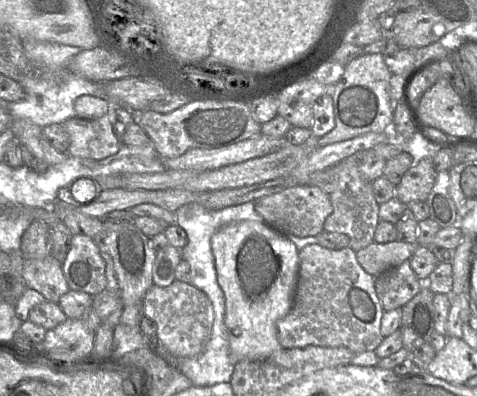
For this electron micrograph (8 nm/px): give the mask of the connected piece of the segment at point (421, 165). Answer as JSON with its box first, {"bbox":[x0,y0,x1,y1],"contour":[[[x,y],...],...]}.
{"bbox":[396,158,437,205],"contour":[[[432,158],[420,160],[403,175],[396,186],[396,197],[405,205],[413,201],[426,201],[435,184],[437,173]]]}

